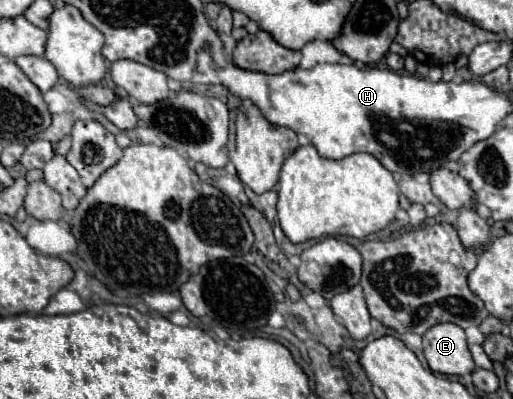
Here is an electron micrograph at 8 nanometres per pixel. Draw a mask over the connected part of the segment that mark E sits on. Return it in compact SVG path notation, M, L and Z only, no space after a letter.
M440 323L424 335L424 357L434 373L468 375L476 369L466 345L464 329L452 323Z

